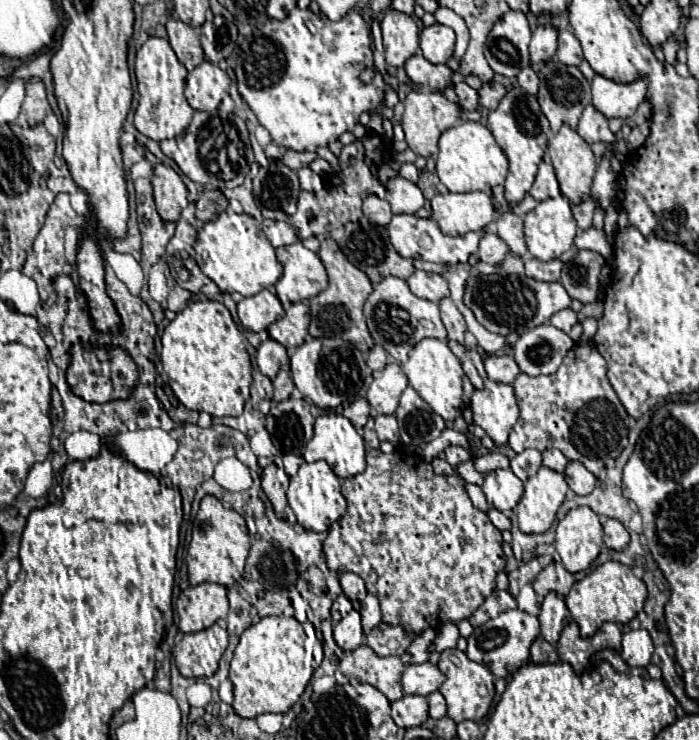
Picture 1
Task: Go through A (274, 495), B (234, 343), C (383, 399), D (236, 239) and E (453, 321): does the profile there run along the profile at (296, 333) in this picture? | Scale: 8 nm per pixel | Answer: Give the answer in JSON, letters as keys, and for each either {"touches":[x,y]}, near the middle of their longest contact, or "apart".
{"A":"apart","B":"apart","C":"apart","D":"apart","E":"apart"}

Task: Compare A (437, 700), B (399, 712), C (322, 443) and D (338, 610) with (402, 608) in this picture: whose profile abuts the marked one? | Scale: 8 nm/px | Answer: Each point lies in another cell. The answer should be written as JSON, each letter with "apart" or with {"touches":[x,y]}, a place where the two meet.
{"A":"apart","B":"apart","C":{"touches":[360,471]},"D":"apart"}

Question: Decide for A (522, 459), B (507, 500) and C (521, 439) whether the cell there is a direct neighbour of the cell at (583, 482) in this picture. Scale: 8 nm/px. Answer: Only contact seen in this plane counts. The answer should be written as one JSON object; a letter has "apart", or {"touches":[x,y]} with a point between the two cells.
{"A":"apart","B":"apart","C":{"touches":[584,466]}}

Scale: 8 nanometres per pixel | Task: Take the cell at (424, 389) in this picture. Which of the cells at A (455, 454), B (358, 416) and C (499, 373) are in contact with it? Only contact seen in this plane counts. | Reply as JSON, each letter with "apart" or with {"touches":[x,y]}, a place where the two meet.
{"A":"apart","B":"apart","C":"apart"}

